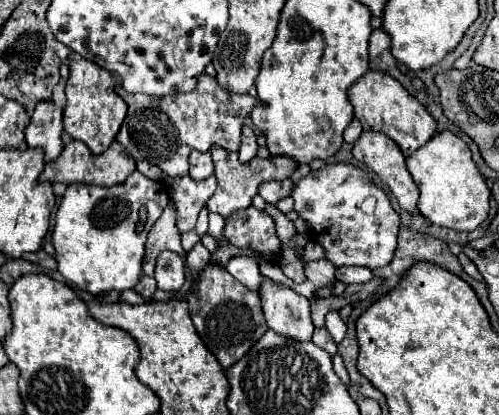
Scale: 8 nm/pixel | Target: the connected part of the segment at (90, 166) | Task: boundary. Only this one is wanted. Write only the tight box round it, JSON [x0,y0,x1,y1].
[39,141,135,187]

